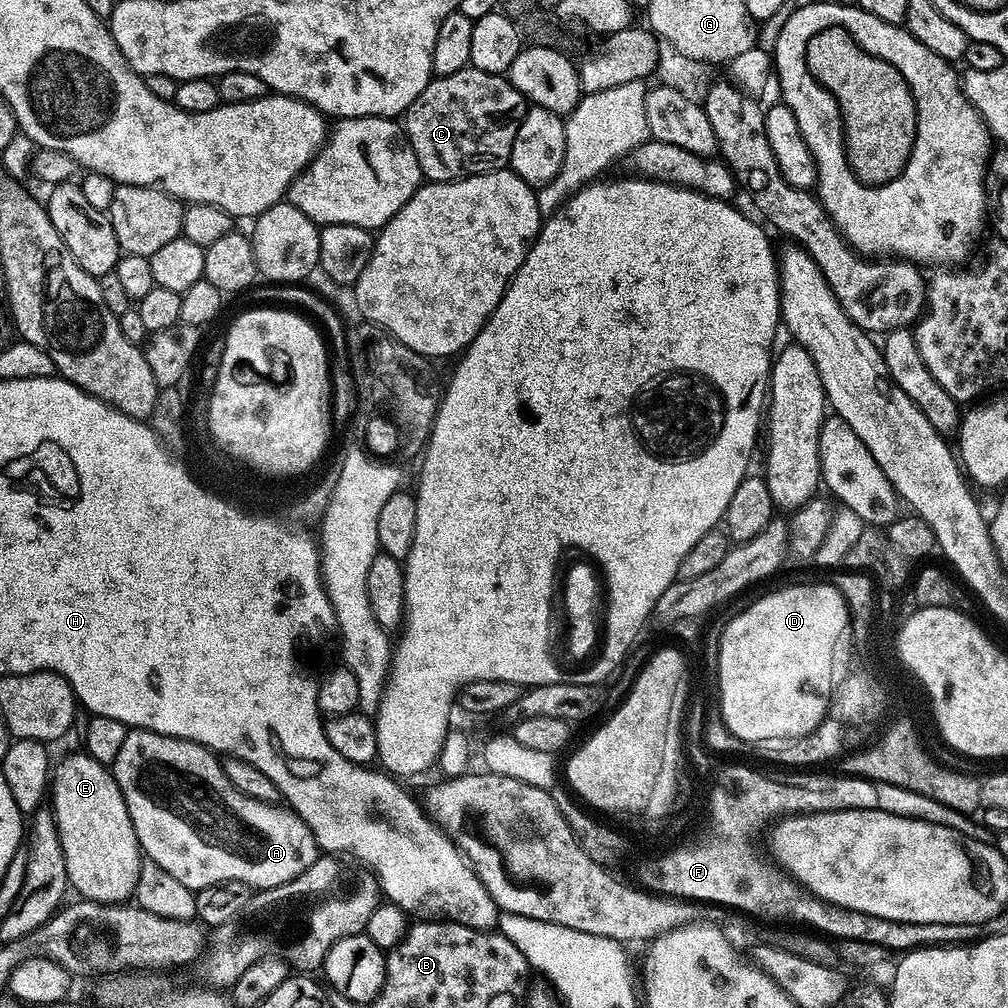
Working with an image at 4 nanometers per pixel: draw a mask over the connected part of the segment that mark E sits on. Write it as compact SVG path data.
M77 750L57 768L55 765L50 804L51 800L67 883L72 883L83 899L97 900L100 904L119 906L131 901L136 894L142 853L116 777L87 752Z

